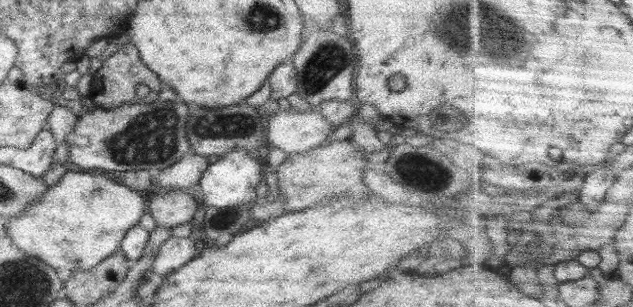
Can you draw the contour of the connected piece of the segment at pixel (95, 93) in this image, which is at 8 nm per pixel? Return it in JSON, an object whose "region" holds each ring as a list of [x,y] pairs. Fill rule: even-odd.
{"region":[[[126,43],[104,60],[102,67],[93,73],[89,97],[98,107],[104,107],[105,109],[114,109],[124,103],[140,104],[142,102],[150,104],[159,99],[160,86],[162,84],[158,80],[158,75],[154,74],[141,61],[138,49],[132,43]],[[140,84],[147,84],[151,89],[145,97],[136,94],[136,88]]]}

